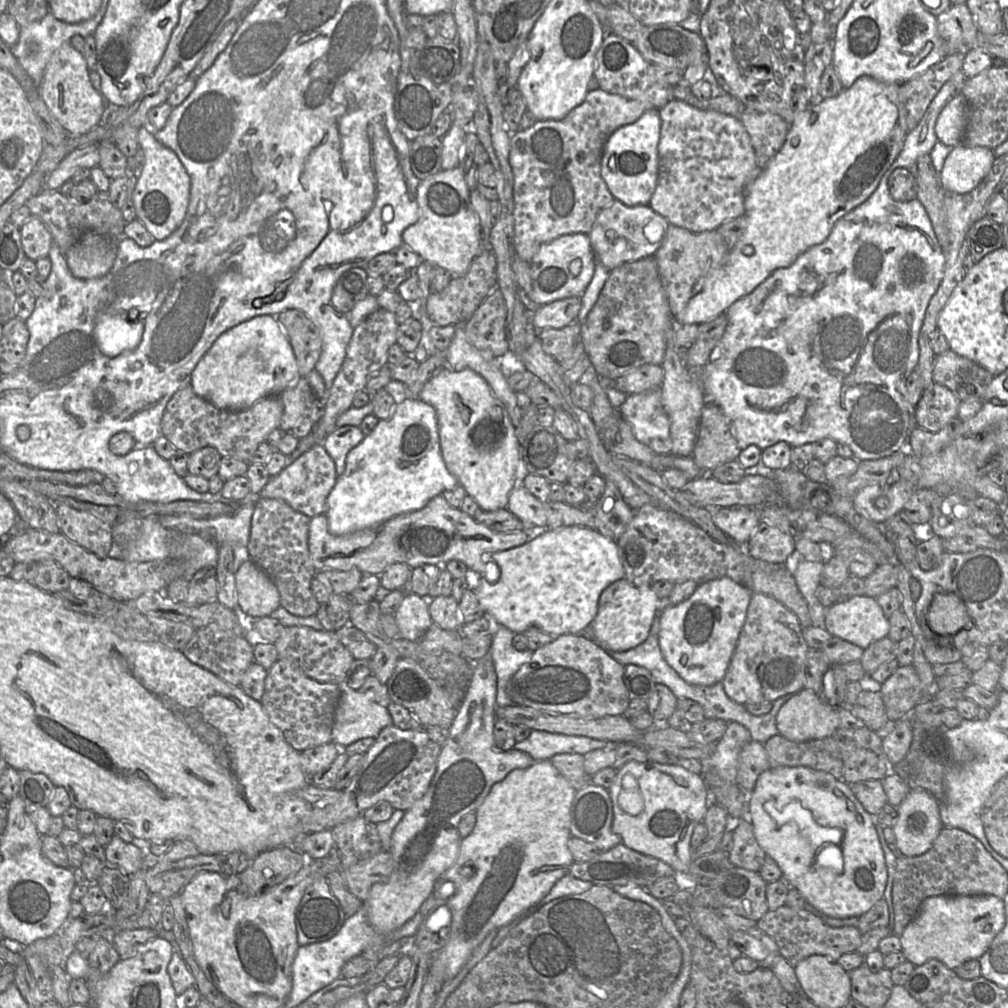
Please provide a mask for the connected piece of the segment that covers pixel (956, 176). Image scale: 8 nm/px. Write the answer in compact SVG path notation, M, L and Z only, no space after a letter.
M960 144L946 158L939 183L944 191L969 193L987 176L995 159L989 148Z

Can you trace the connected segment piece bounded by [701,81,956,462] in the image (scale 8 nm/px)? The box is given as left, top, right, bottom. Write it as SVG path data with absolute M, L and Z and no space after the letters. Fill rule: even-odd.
M947 82L931 101L921 124L911 131L902 151L884 173L877 189L861 205L847 213L834 225L828 238L821 244L809 248L797 257L788 267L774 271L766 280L759 284L750 294L737 300L726 311L728 323L726 330L711 354L709 361L702 369L703 390L706 393L706 403L716 403L730 420L735 438L741 450L755 445L762 450L779 442L786 442L792 448L807 443L815 443L822 439L832 439L838 444L851 448L854 458L861 461L877 460L888 457L906 448L909 435L915 428L914 407L905 399L905 382L916 369L919 359L919 336L928 304L936 293L944 275L945 256L937 241L931 222L921 205L914 199L907 202L894 200L889 193L888 180L891 173L898 168L911 169L916 166L918 158L930 154L938 142L935 132L937 119L955 95L956 85Z

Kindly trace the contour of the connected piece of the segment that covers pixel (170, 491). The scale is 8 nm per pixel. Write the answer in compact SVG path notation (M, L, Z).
M138 448L132 449L126 455L136 457L138 469L135 473L130 473L130 481L127 481L128 489L124 489L122 498L129 503L140 502L159 502L169 503L177 500L186 501L220 501L225 498L220 494L211 494L209 491L199 493L191 489L184 481L184 479L176 474L173 467L170 465L169 460L162 458L155 449L145 451L138 451Z

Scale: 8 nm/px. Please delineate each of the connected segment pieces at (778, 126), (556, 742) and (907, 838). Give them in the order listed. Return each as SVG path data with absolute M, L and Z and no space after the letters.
M747 107L739 120L750 137L756 166L763 170L785 143L789 125L778 115Z
M532 730L530 735L514 748L526 752L535 761L550 760L556 754L581 754L600 749L600 739Z
M911 789L897 808L893 825L900 853L908 857L925 853L943 828L938 800L924 789Z

